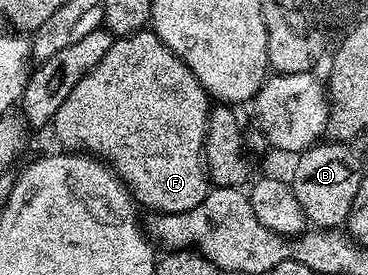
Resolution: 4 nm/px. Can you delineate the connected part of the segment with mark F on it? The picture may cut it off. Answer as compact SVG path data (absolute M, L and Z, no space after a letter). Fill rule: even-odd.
M144 28L135 34L116 37L112 41L109 52L105 52L105 56L101 56L101 60L84 76L81 84L77 84L77 88L73 88L73 92L69 92L65 104L61 104L61 108L57 108L53 129L55 129L55 138L63 145L60 147L64 151L82 152L98 158L100 162L106 162L144 211L147 209L151 210L147 212L155 214L176 214L197 208L197 204L201 204L201 200L205 200L209 189L209 175L205 165L205 147L207 145L207 123L211 121L212 105L213 102L207 90L197 80L197 76L193 76L191 69L160 40L154 30Z

